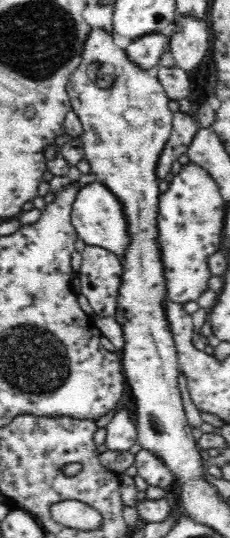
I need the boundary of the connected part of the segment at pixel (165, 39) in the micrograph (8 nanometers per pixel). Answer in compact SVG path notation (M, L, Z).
M152 32L134 38L126 48L128 57L143 69L154 67L169 51L171 36L166 32Z

